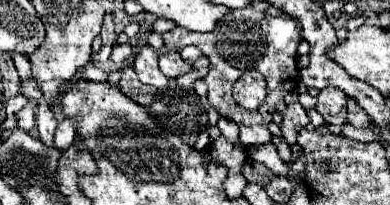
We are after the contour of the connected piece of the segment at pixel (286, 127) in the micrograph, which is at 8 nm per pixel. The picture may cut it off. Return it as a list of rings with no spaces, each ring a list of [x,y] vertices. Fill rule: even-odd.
[[[293,102],[287,106],[287,110],[283,112],[283,138],[289,146],[297,144],[297,132],[301,128],[305,128],[309,124],[309,116],[305,112],[305,108],[299,102]]]

